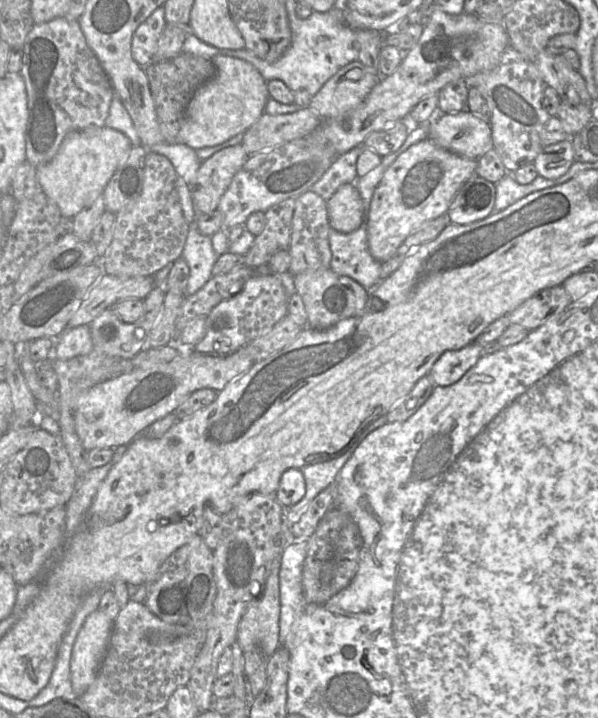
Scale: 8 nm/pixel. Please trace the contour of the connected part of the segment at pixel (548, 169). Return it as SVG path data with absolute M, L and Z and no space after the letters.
M571 138L545 146L533 164L539 176L557 179L564 175L574 162Z

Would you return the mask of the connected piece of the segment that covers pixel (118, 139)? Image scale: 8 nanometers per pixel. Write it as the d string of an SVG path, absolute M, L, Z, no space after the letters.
M107 126L70 131L52 160L36 168L38 182L42 191L58 206L62 216L73 219L103 193L132 147L125 134Z

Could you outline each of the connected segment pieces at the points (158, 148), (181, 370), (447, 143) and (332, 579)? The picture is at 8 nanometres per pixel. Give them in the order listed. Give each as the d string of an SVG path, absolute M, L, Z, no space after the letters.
M180 142L160 143L146 148L147 152L154 152L167 157L177 175L182 177L188 185L196 177L202 161L199 160L196 150L193 148Z
M243 346L226 356L193 352L189 356L179 355L168 363L123 373L79 395L74 415L76 432L87 452L95 448L128 445L153 422L173 413L194 391L211 388L218 393L253 364L254 360Z
M470 111L444 113L428 125L428 138L457 155L478 159L493 148L490 124Z
M331 507L308 538L302 572L305 598L310 603L325 603L345 589L354 579L360 560L363 540L358 525L341 507Z

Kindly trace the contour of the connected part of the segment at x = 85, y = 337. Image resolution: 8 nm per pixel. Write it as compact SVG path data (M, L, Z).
M89 325L65 329L57 338L50 351L50 358L67 360L87 355L94 349Z

